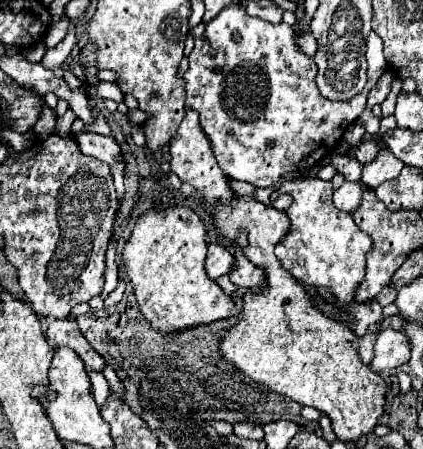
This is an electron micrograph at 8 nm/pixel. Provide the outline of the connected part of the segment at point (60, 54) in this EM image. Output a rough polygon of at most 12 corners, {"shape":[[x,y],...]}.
{"shape":[[75,19],[57,47],[47,49],[43,67],[63,67],[71,55],[75,37]]}

